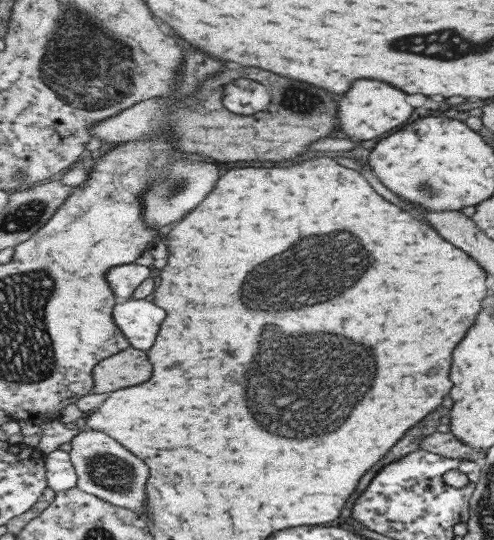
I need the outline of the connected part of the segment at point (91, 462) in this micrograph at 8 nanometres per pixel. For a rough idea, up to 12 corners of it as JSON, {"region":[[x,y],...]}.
{"region":[[93,428],[72,439],[77,488],[146,516],[150,468]]}

